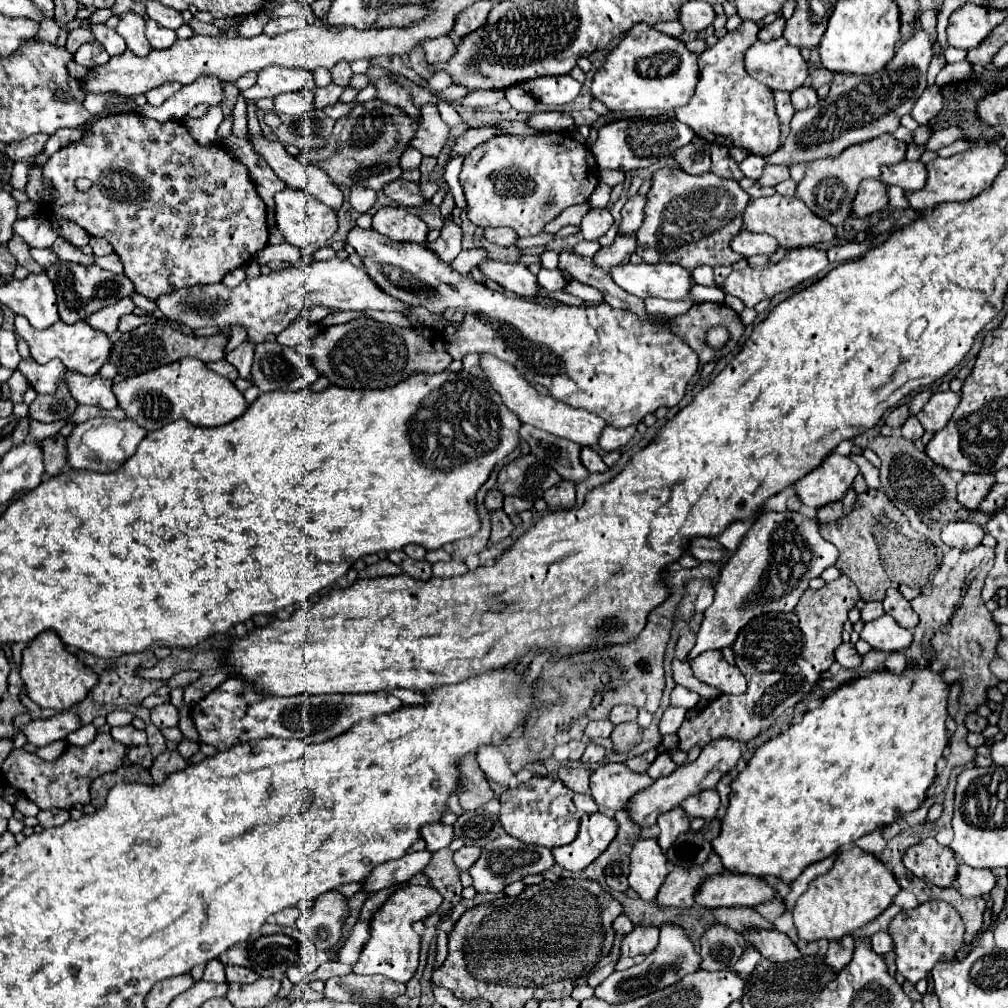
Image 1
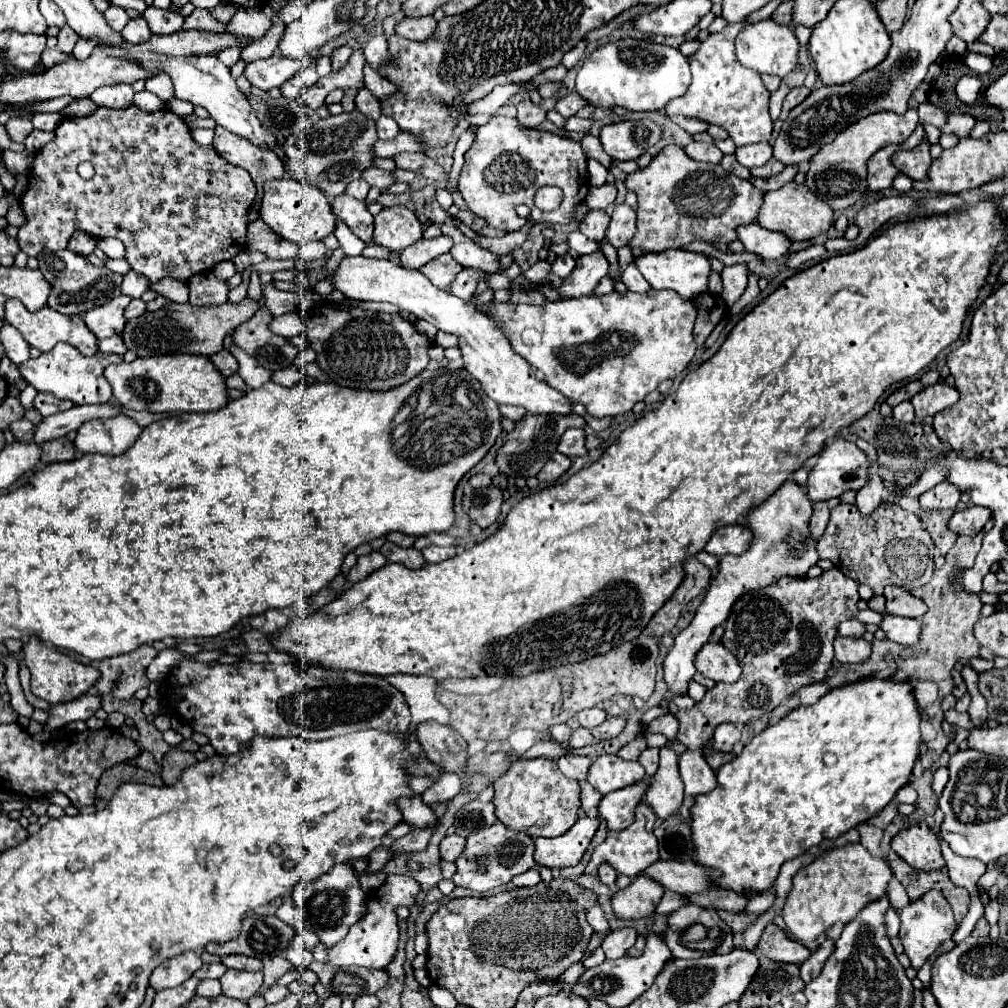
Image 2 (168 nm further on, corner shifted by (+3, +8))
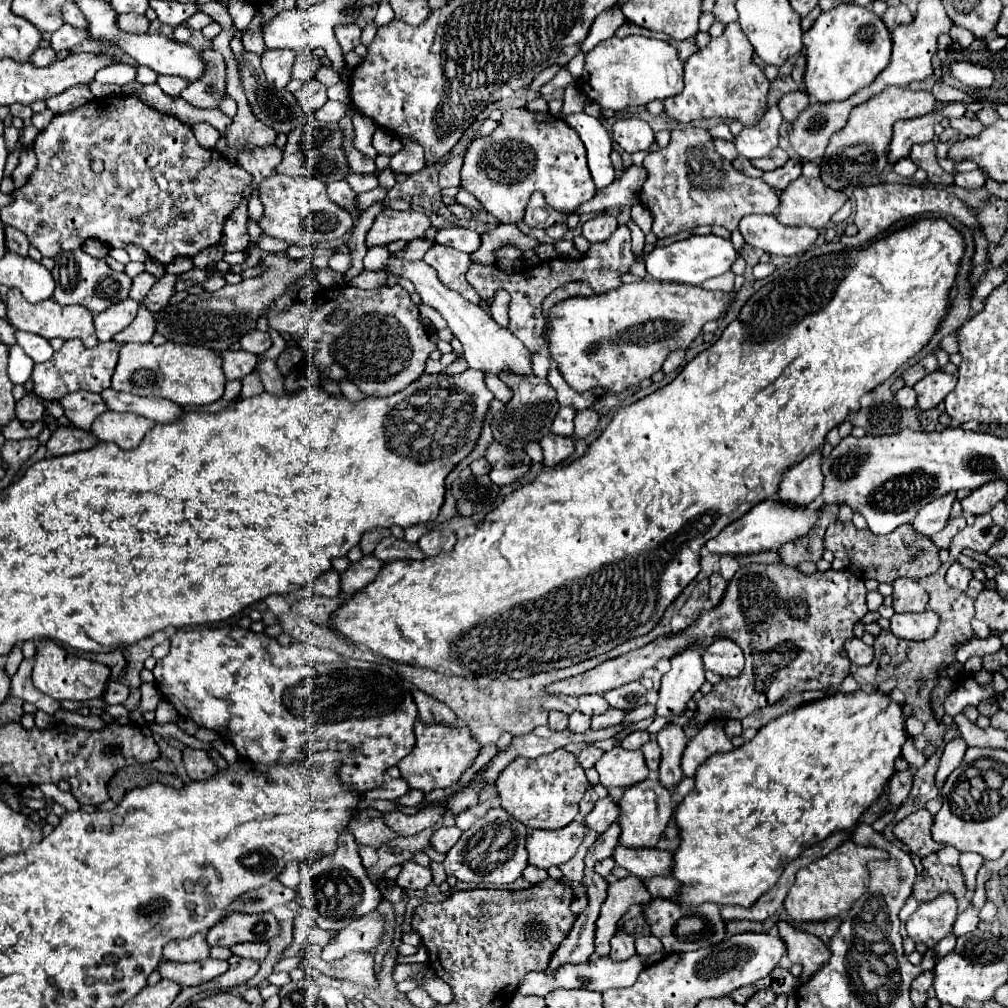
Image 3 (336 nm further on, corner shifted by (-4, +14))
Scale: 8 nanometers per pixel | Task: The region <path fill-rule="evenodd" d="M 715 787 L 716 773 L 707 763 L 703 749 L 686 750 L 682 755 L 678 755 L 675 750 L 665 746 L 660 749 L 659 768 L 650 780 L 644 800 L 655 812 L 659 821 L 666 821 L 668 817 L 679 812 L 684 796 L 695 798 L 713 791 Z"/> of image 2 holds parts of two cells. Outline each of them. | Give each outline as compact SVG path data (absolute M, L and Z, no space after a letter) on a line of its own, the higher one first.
M667 746L660 749L660 764L650 780L644 800L659 821L679 812L684 800L684 783L678 771L678 754Z
M703 749L686 750L679 755L678 771L686 797L698 797L716 787L716 773L707 763Z

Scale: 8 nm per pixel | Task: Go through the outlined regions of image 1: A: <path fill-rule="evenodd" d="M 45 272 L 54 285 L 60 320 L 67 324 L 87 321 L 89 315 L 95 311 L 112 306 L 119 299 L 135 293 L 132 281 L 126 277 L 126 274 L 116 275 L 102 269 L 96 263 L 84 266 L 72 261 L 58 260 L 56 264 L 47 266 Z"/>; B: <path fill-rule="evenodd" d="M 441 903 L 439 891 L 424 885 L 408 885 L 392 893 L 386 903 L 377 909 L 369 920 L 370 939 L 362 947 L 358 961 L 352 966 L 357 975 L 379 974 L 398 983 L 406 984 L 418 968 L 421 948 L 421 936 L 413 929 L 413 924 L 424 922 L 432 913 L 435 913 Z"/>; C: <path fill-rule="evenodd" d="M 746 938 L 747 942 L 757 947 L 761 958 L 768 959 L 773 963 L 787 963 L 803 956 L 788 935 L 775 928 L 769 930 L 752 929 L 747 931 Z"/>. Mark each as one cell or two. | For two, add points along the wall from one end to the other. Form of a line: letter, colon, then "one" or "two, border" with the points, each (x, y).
A: one
B: one
C: one

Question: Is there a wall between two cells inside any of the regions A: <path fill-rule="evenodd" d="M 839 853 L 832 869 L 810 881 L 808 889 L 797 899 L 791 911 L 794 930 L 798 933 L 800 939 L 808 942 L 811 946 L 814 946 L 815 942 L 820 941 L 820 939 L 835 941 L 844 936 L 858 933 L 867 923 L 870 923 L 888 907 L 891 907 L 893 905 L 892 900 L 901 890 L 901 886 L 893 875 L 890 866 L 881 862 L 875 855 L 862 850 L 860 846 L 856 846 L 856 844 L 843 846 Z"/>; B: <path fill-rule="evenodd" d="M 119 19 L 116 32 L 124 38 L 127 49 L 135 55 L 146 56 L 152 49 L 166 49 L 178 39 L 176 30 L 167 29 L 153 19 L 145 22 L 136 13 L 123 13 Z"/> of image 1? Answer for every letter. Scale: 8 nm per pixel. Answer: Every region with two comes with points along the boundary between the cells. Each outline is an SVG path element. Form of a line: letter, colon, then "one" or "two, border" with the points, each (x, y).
A: one
B: two, border (145, 22), (144, 34), (153, 48)

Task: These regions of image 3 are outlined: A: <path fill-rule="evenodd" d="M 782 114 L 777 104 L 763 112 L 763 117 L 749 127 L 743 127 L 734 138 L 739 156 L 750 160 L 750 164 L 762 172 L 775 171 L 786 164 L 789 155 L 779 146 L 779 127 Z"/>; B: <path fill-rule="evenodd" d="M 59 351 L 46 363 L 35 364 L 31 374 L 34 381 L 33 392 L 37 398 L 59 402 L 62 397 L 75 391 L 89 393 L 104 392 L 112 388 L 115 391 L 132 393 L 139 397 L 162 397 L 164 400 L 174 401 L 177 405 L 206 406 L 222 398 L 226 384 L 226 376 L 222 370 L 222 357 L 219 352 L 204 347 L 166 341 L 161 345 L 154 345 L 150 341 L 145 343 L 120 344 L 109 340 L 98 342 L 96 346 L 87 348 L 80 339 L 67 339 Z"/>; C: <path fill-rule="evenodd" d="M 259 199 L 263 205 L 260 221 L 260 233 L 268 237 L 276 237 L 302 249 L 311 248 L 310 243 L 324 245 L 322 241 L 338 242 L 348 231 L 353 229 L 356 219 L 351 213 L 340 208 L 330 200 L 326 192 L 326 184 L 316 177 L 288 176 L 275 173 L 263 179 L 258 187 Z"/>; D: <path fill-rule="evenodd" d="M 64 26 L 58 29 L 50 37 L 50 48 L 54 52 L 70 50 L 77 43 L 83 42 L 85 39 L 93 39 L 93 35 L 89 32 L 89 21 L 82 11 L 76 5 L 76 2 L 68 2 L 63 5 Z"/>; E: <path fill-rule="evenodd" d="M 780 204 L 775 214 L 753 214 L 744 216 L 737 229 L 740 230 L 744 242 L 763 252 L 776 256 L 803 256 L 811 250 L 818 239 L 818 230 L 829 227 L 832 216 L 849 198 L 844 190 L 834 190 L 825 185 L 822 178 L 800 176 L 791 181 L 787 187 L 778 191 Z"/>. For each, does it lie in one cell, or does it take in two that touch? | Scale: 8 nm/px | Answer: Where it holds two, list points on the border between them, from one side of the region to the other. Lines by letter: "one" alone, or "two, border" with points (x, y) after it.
A: two, border (779, 146), (774, 147), (764, 156), (750, 160)
B: two, border (122, 344), (119, 349), (117, 363), (111, 374), (111, 387)
C: one
D: two, border (65, 24), (67, 23), (82, 29), (86, 33), (87, 38)
E: two, border (775, 214), (775, 218), (786, 225), (807, 225), (817, 230)

